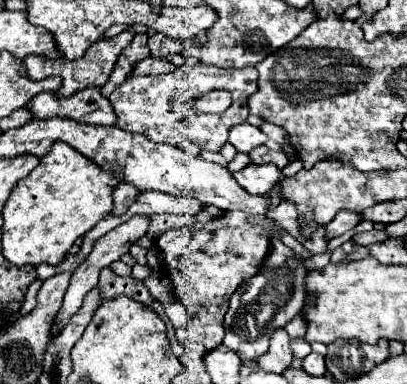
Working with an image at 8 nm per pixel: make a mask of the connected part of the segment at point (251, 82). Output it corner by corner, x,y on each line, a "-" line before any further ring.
185,64
161,76
131,76
109,96
117,116
115,126
127,132
145,134
153,142
177,146
183,140
189,140
201,146
201,150
219,152
227,142
229,130
215,130
215,116
189,116
189,100
209,90
229,90
233,94
233,102
243,104
247,102
247,96
257,92
257,76
255,66
219,68
209,64

